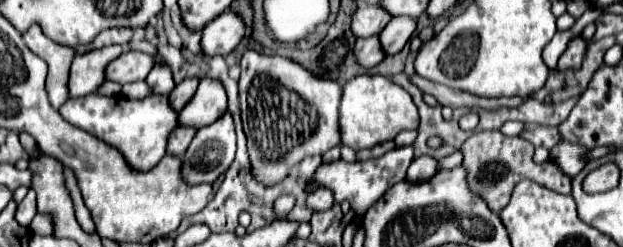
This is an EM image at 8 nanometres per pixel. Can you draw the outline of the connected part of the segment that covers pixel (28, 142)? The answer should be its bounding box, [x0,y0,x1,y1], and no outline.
[19,133,39,158]

